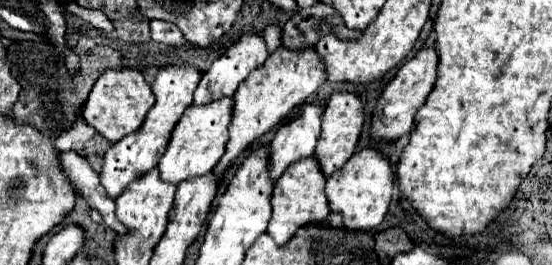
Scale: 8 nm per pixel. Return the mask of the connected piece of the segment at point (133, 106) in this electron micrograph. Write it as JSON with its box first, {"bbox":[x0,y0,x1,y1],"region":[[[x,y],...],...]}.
{"bbox":[82,67,156,143],"region":[[[128,67],[108,69],[96,79],[96,83],[94,83],[84,107],[82,107],[82,117],[102,137],[116,143],[124,135],[140,129],[140,125],[142,125],[146,113],[150,111],[150,107],[154,105],[154,101],[156,99],[150,89],[150,83],[144,79],[144,75],[140,71],[128,69]]]}

